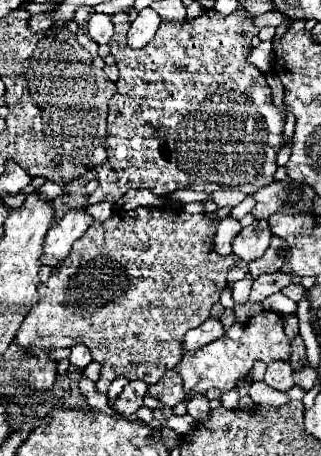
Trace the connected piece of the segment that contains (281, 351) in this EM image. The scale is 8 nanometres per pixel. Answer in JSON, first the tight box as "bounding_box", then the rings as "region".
{"bounding_box":[175,310,291,394],"region":[[[263,310],[247,322],[245,332],[239,340],[231,340],[229,336],[223,336],[203,348],[199,348],[191,356],[183,356],[183,360],[177,364],[175,370],[183,376],[183,384],[185,384],[187,394],[191,394],[191,392],[203,394],[211,388],[227,392],[227,390],[235,388],[237,382],[251,372],[251,368],[257,360],[261,360],[265,364],[275,362],[275,360],[287,362],[289,354],[291,354],[291,344],[283,332],[283,316]]]}

